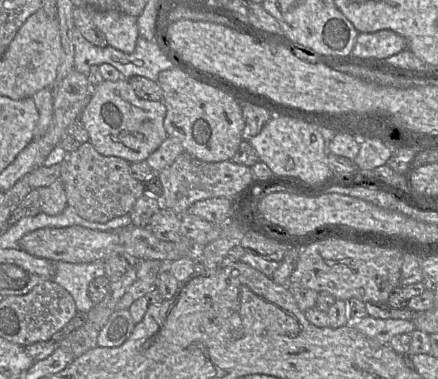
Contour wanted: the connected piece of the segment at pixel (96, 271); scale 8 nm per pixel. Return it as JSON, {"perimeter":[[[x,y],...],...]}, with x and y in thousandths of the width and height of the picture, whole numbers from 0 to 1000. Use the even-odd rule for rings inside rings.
{"perimeter":[[[237,691],[119,694],[126,699],[126,726],[116,741],[164,781],[178,828],[199,828],[215,807],[201,778],[201,757],[215,736],[240,726]]]}

